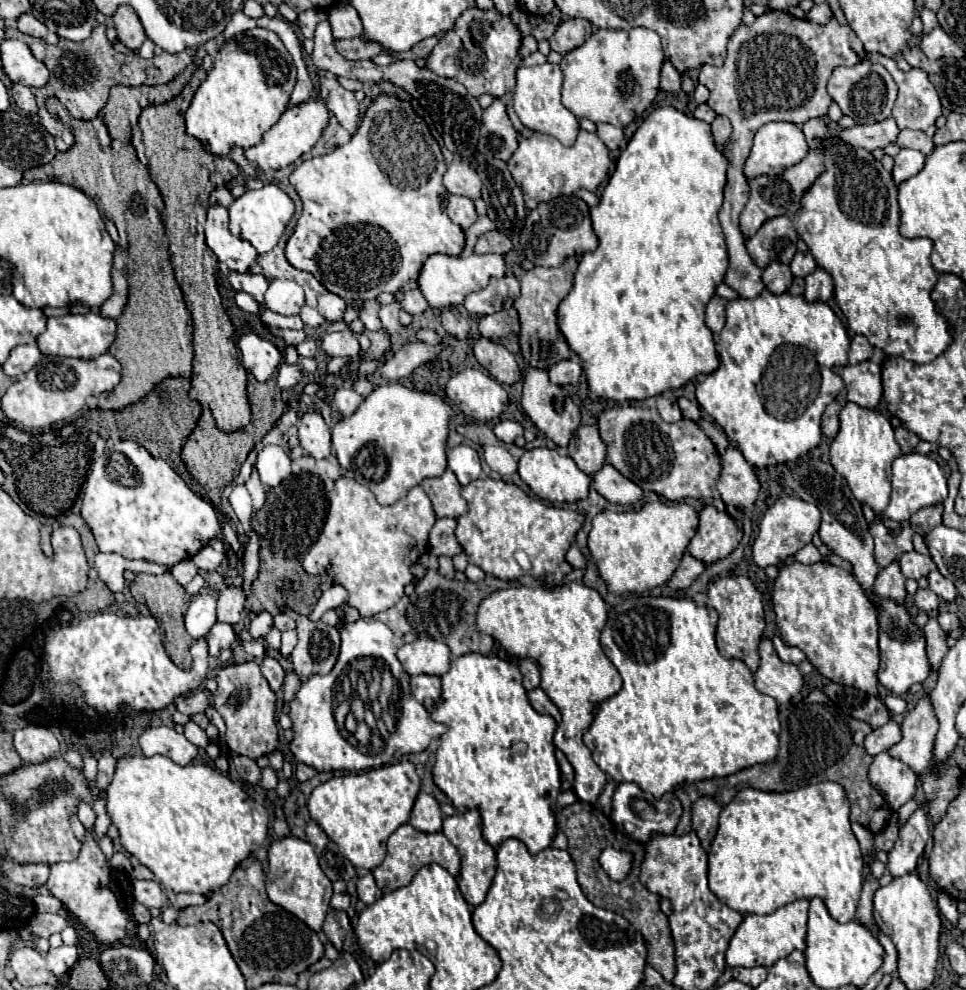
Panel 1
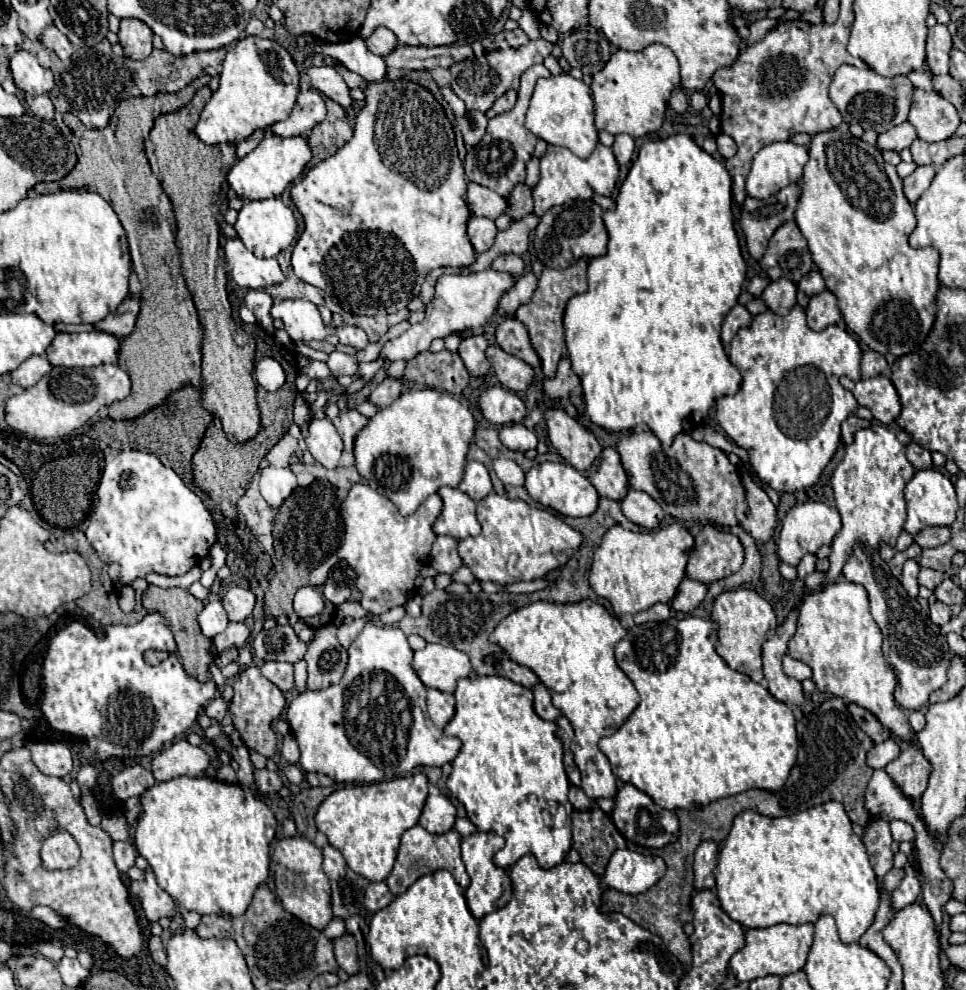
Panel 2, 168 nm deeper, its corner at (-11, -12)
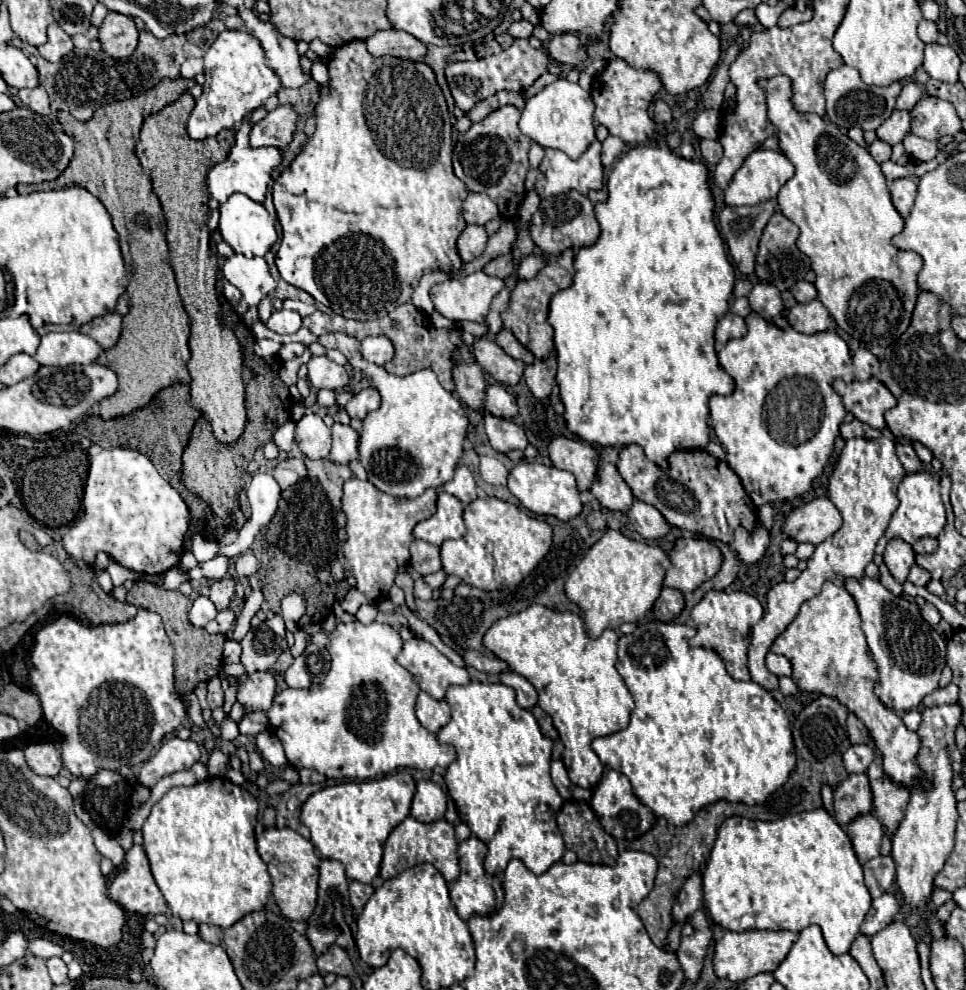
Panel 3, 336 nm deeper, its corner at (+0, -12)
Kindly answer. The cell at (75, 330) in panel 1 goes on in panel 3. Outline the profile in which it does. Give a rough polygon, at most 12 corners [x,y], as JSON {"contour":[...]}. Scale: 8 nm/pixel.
{"contour":[[49,332],[41,366],[91,364],[99,344],[81,332]]}

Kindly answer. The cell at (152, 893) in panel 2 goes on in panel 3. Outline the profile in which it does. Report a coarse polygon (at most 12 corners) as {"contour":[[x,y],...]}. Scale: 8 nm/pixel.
{"contour":[[143,846],[127,852],[109,896],[143,916],[167,912]]}

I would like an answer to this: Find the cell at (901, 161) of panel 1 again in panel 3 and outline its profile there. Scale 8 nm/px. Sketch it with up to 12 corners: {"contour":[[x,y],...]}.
{"contour":[[899,178],[889,186],[893,206],[903,218],[913,208],[917,182]]}

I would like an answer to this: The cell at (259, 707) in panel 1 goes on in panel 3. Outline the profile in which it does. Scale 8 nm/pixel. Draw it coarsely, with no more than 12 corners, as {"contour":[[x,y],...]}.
{"contour":[[253,672],[237,700],[247,710],[269,710],[275,696],[271,672]]}

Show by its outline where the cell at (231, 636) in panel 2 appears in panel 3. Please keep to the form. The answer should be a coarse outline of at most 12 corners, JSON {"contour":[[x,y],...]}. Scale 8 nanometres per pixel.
{"contour":[[231,608],[215,616],[217,628],[207,630],[229,634],[233,630],[235,612]]}

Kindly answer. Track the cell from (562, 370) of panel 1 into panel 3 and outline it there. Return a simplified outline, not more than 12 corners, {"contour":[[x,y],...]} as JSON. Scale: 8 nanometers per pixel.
{"contour":[[555,356],[525,368],[535,398],[547,398],[555,386]]}

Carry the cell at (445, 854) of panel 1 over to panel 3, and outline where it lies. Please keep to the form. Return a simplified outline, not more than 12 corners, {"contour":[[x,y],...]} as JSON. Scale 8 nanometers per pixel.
{"contour":[[407,816],[385,842],[381,878],[433,864],[459,876],[453,824]]}

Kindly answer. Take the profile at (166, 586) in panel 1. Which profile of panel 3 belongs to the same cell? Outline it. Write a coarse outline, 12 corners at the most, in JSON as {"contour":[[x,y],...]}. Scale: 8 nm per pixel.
{"contour":[[139,580],[127,602],[163,618],[181,694],[217,676],[225,634],[187,618],[191,600]]}

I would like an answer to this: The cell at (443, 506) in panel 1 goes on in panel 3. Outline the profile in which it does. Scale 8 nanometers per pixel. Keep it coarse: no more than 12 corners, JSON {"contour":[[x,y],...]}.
{"contour":[[439,492],[413,536],[433,546],[465,534],[463,504]]}

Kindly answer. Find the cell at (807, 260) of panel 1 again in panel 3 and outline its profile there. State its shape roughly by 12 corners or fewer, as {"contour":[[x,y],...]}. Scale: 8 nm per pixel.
{"contour":[[797,282],[791,288],[799,304],[817,298],[811,282]]}

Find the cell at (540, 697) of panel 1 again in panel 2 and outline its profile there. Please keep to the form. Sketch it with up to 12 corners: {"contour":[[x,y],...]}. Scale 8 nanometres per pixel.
{"contour":[[544,684],[534,688],[534,710],[542,720],[556,722],[554,708]]}

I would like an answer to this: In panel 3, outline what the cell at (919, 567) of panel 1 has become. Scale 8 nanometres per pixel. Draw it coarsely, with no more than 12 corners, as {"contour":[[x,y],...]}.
{"contour":[[913,566],[909,572],[909,582],[915,586],[925,586],[931,580],[931,574]]}

